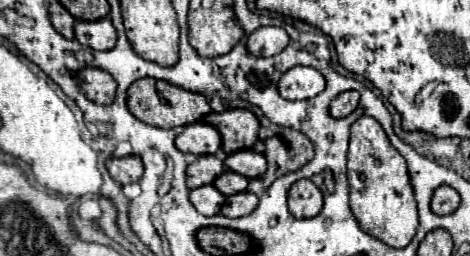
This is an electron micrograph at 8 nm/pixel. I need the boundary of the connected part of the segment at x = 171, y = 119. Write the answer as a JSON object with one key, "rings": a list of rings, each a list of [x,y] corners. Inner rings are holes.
{"rings":[[[140,78],[136,82],[130,84],[128,88],[128,110],[142,122],[150,124],[150,126],[158,126],[158,128],[178,128],[178,126],[188,126],[194,122],[200,122],[210,110],[208,100],[202,94],[196,92],[188,92],[182,90],[170,82],[164,80],[156,80],[156,78]],[[156,88],[164,94],[164,102],[160,102]]]}

